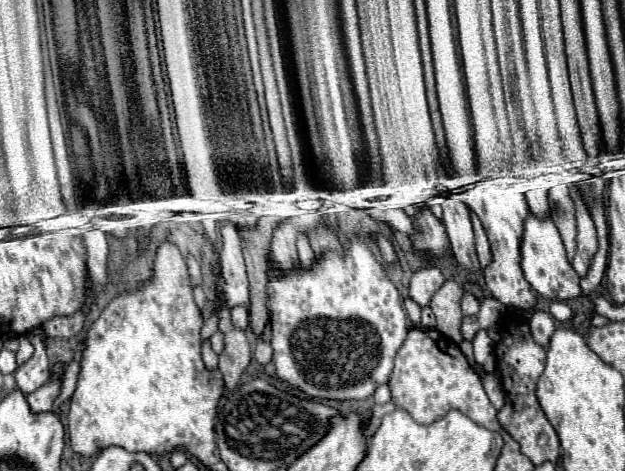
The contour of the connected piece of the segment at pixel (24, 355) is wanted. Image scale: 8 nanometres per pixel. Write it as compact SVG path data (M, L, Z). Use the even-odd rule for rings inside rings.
M22 336L22 338L20 338L20 348L18 348L16 352L16 362L18 366L29 360L32 354L34 354L32 342L28 340L28 336Z

